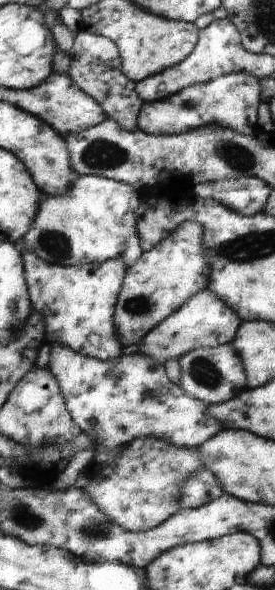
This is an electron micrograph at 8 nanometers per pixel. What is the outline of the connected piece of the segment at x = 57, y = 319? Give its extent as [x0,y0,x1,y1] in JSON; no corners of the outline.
[18,247,127,360]

